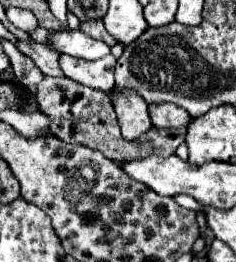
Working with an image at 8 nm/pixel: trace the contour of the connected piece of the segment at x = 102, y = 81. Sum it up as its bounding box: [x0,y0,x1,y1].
[60,55,118,93]

